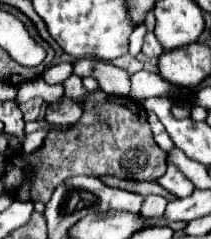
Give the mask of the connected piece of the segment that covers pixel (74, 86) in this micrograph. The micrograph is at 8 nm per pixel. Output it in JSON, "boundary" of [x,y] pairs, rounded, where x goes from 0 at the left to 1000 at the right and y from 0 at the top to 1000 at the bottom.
{"boundary":[[[341,310],[303,339],[303,397],[341,410],[355,423],[389,414],[422,397],[422,385],[398,368],[379,322]]]}

